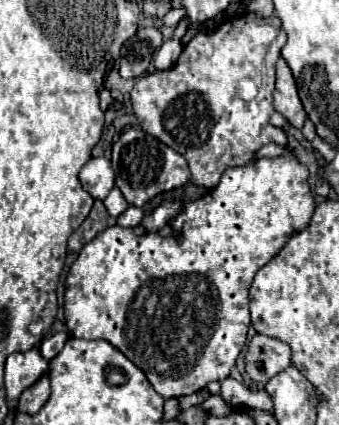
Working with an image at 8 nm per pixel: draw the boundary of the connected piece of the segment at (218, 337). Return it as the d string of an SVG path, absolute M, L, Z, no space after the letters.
M286 153L274 159L262 157L242 167L228 167L208 195L186 201L180 213L170 219L170 227L178 237L136 235L120 225L100 231L84 245L66 277L64 315L68 331L72 337L110 341L146 373L164 399L192 395L212 381L224 381L246 343L250 327L248 289L254 275L294 233L308 227L314 207L308 169L292 153Z

